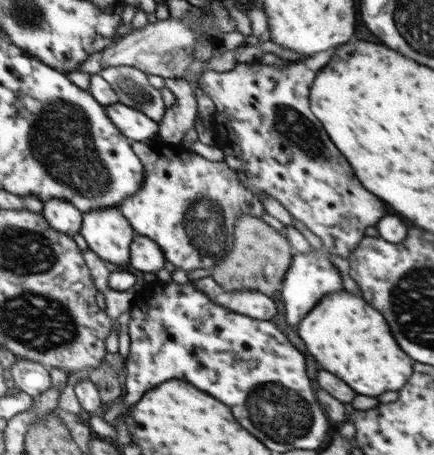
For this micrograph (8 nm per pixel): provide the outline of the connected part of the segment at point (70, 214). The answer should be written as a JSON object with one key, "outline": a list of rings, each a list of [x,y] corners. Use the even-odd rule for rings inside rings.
{"outline":[[[53,198],[43,202],[44,209],[41,213],[51,228],[71,237],[80,233],[83,220],[83,213],[80,210],[61,199]]]}

